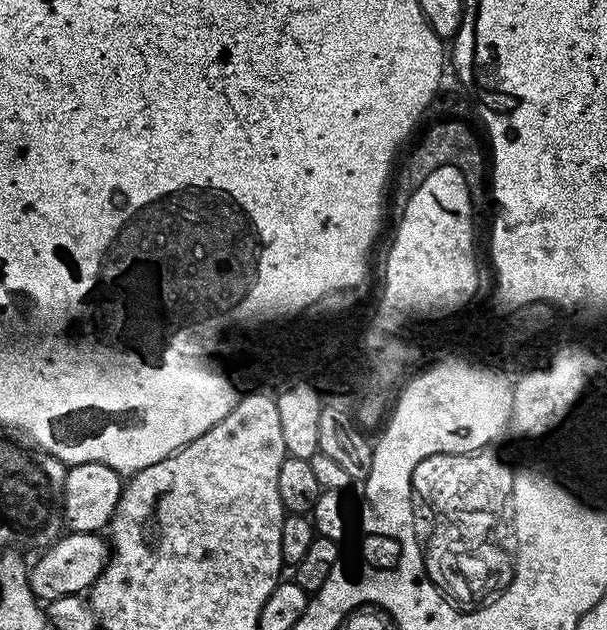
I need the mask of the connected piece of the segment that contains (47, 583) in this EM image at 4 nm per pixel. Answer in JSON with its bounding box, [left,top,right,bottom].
[30,531,111,601]

